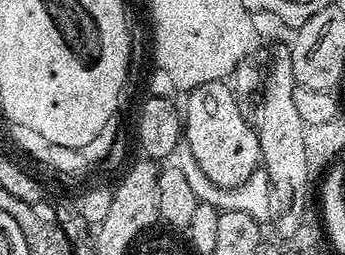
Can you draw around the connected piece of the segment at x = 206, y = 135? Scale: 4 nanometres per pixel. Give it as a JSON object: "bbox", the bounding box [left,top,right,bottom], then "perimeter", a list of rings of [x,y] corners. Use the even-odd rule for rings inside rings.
{"bbox":[182,82,261,187],"perimeter":[[[227,82],[207,83],[198,85],[187,96],[188,111],[182,115],[182,135],[188,139],[191,152],[194,153],[195,160],[198,161],[199,168],[203,170],[209,179],[220,187],[232,187],[242,185],[261,166],[260,157],[260,136],[253,124],[246,116],[240,112],[240,107],[236,104],[237,92],[228,88]]]}

